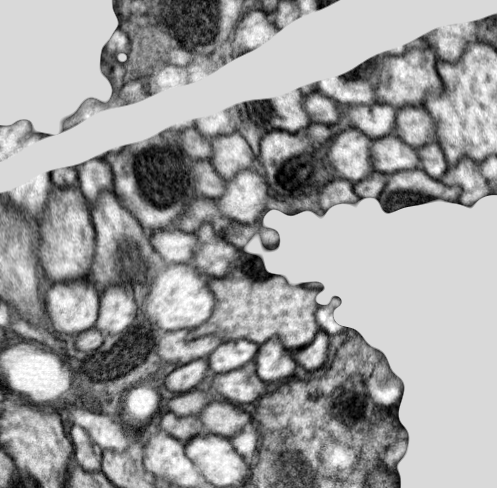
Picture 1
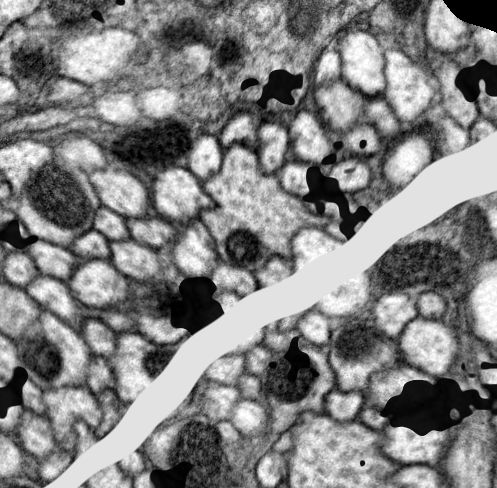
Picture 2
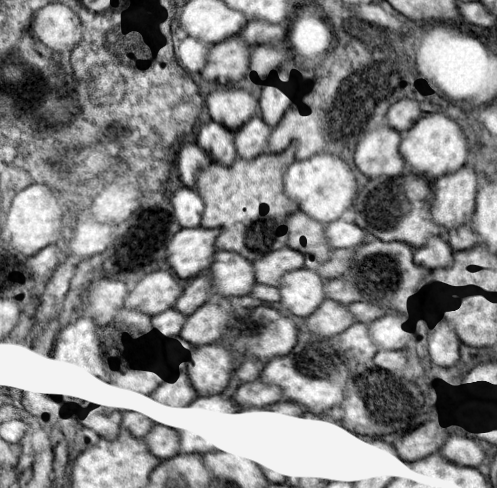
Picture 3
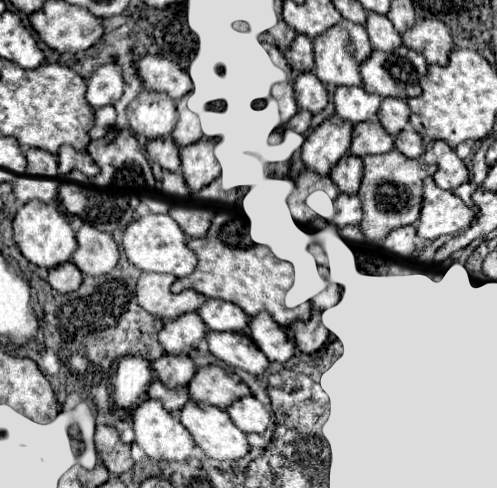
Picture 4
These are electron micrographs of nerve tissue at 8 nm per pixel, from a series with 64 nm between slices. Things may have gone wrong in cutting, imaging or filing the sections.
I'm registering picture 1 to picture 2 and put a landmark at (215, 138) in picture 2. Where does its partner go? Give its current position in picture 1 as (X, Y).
(330, 333)

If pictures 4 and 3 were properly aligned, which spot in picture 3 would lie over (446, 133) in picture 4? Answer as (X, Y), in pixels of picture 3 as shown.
(115, 446)

